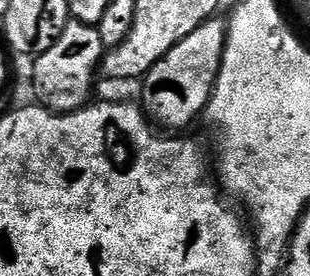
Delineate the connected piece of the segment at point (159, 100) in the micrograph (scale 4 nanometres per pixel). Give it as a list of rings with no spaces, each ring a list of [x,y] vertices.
[[[211,19],[196,27],[192,35],[176,43],[176,47],[172,47],[172,51],[168,51],[168,55],[157,61],[146,74],[140,105],[155,126],[166,131],[182,131],[185,125],[192,124],[198,116],[201,118],[205,114],[226,50],[228,25],[225,20],[218,20]]]

